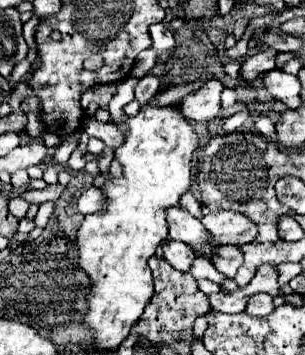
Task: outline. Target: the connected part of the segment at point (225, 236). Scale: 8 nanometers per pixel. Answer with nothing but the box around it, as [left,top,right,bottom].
[204,210,256,244]

